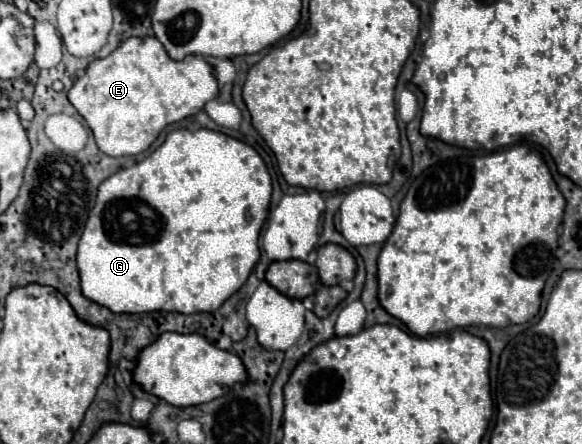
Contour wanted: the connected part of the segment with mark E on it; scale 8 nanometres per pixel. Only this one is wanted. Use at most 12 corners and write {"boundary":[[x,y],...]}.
{"boundary":[[131,37],[69,101],[111,157],[217,97],[203,57]]}

